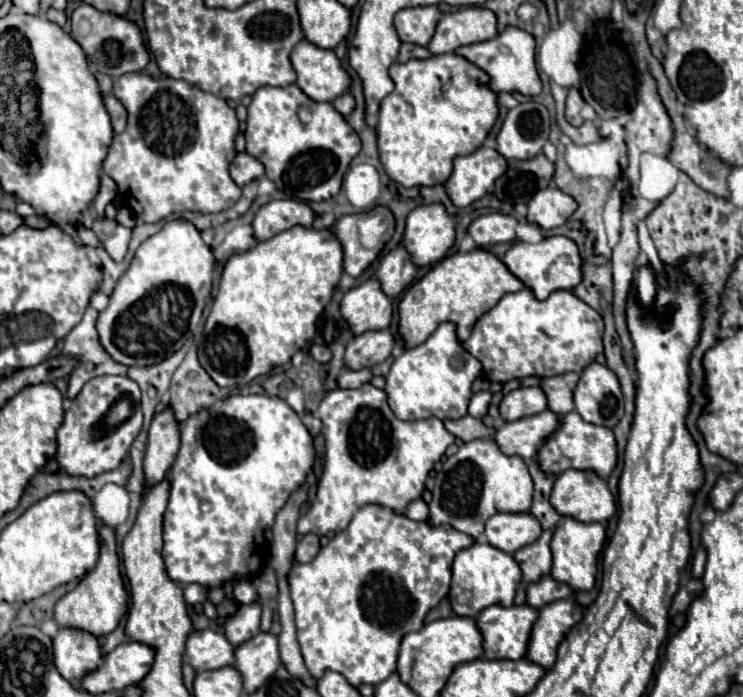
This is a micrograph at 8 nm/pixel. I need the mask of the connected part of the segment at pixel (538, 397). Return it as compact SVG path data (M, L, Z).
M519 387L507 393L499 405L503 421L517 421L521 417L537 415L547 409L547 395L541 387Z

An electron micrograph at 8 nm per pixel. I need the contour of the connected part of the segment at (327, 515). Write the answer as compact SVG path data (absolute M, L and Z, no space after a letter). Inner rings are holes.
M371 383L359 389L329 391L317 415L323 421L327 459L317 495L309 511L297 521L297 533L301 535L315 533L321 537L329 531L339 533L349 525L353 513L367 503L379 503L405 513L407 503L421 497L433 465L455 441L441 419L397 419L387 403L387 393Z

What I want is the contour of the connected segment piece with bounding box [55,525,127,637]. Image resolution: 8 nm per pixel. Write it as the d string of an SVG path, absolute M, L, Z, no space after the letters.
M101 525L99 535L101 535L101 555L95 569L89 571L81 579L81 583L73 591L63 595L55 605L55 621L59 623L59 627L83 629L95 637L109 635L119 625L121 617L127 611L127 589L125 589L121 569L119 569L115 533L111 527Z

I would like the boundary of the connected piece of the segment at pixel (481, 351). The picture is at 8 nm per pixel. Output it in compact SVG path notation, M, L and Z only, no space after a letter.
M521 289L517 293L507 293L503 299L489 309L473 327L471 337L463 347L483 363L483 371L489 381L507 383L511 379L521 379L527 375L553 377L569 371L581 373L589 363L593 363L597 353L603 353L603 319L601 315L583 303L573 291L555 291L547 301L535 299L531 289Z

